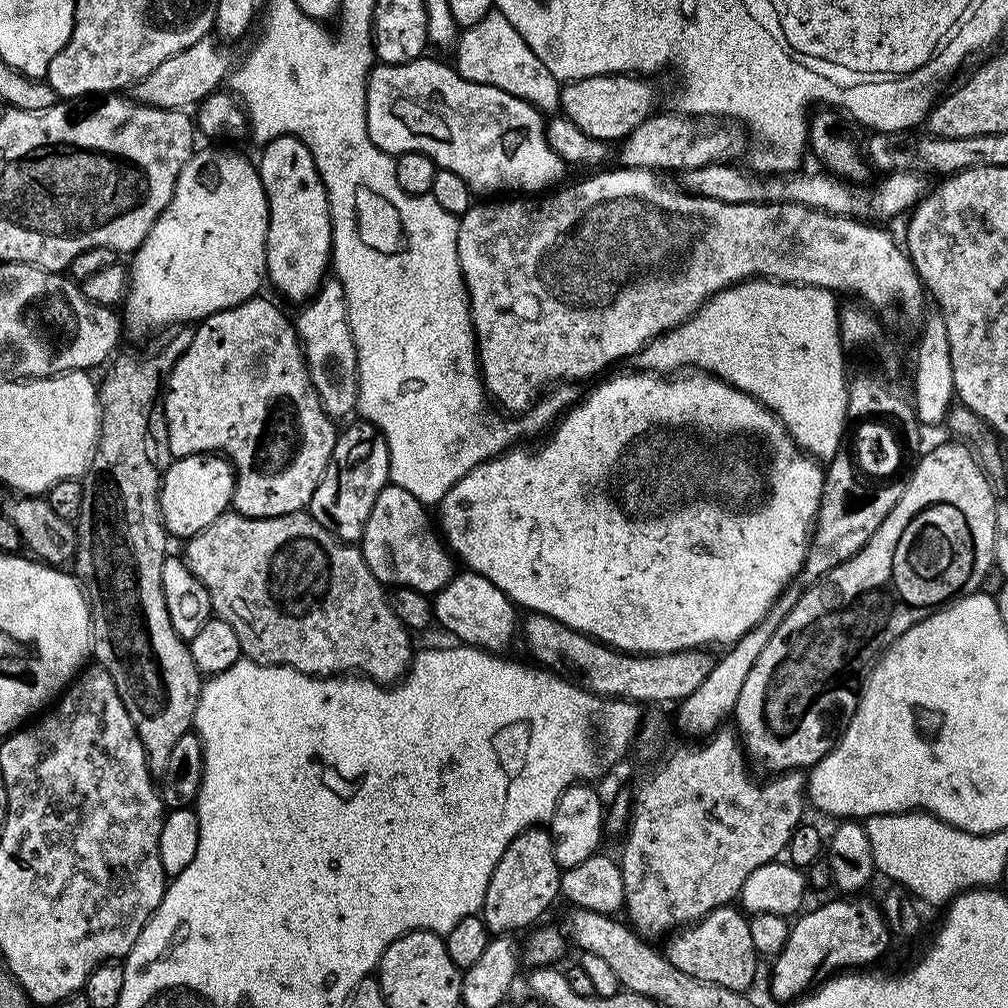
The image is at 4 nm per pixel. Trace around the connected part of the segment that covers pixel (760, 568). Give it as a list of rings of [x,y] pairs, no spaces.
[[[647,370],[635,371],[636,372],[628,372],[625,376],[612,376],[609,380],[601,379],[599,381],[601,384],[598,385],[585,400],[583,397],[579,403],[567,409],[567,411],[559,417],[558,423],[551,429],[551,432],[553,431],[552,437],[550,437],[537,452],[527,452],[526,449],[520,448],[521,446],[513,447],[503,454],[493,455],[491,460],[488,460],[484,464],[480,464],[474,470],[470,470],[470,474],[466,474],[458,482],[454,482],[454,486],[450,486],[450,490],[446,495],[439,497],[438,500],[438,504],[440,504],[440,524],[438,520],[439,531],[442,533],[447,547],[451,549],[459,559],[461,556],[461,558],[468,563],[465,565],[467,565],[471,571],[482,574],[486,578],[490,578],[490,582],[494,582],[494,586],[498,586],[498,590],[505,592],[512,600],[513,604],[528,612],[541,612],[542,614],[546,614],[550,618],[562,622],[566,626],[570,626],[574,630],[578,630],[584,633],[584,635],[592,637],[594,640],[599,640],[602,644],[607,644],[610,648],[615,648],[617,652],[655,654],[657,652],[704,650],[709,647],[707,644],[724,644],[723,646],[731,646],[735,644],[736,641],[741,640],[741,638],[743,638],[743,636],[756,624],[761,624],[761,622],[764,621],[764,615],[767,614],[771,610],[773,604],[780,599],[781,592],[785,591],[785,589],[791,585],[788,583],[790,583],[792,579],[795,581],[797,577],[799,577],[800,570],[804,566],[804,559],[808,557],[810,537],[816,526],[816,515],[820,509],[820,499],[822,498],[822,490],[824,489],[825,469],[821,467],[813,457],[809,456],[804,449],[797,446],[791,434],[784,429],[782,421],[780,421],[761,400],[755,400],[750,394],[733,388],[732,385],[726,383],[725,380],[720,380],[717,376],[705,374],[699,370],[693,371],[691,374],[676,374],[671,378],[664,374],[653,374]]]

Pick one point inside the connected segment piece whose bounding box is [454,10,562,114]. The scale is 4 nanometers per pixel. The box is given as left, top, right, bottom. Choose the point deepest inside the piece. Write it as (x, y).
(491, 52)

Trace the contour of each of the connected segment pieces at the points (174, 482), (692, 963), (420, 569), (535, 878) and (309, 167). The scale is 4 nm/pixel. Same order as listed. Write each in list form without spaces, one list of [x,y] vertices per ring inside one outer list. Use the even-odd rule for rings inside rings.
[[[220,454],[181,456],[171,461],[173,464],[163,469],[160,481],[160,513],[164,526],[173,537],[196,536],[210,522],[214,522],[224,512],[229,511],[236,485],[236,473],[231,464]]]
[[[739,907],[716,908],[710,914],[706,914],[702,920],[669,935],[666,940],[668,945],[663,945],[662,951],[671,964],[678,966],[678,970],[682,970],[682,974],[690,974],[702,982],[717,984],[731,992],[747,993],[748,987],[756,980],[756,960],[758,961],[758,953],[752,935],[750,935],[748,921],[749,917]]]
[[[389,482],[380,491],[378,498],[374,498],[374,510],[370,510],[370,518],[366,518],[366,530],[358,541],[358,547],[364,556],[366,566],[370,566],[374,578],[378,578],[381,584],[435,594],[438,590],[442,590],[442,586],[446,586],[446,582],[452,580],[454,556],[442,543],[433,521],[432,524],[428,521],[427,510],[420,504],[423,504],[421,497],[410,494],[410,490],[402,490],[402,486]]]
[[[537,826],[528,828],[522,834],[518,834],[506,846],[506,854],[498,858],[498,866],[494,866],[494,874],[490,874],[490,882],[486,886],[486,898],[482,915],[484,925],[488,927],[492,936],[512,936],[516,932],[523,933],[531,929],[537,923],[536,920],[555,900],[560,896],[560,873],[561,868],[554,858],[554,842],[552,833],[547,827]]]
[[[276,136],[259,149],[258,171],[260,181],[264,187],[264,193],[268,199],[268,233],[266,234],[266,280],[273,284],[288,300],[300,300],[307,302],[320,291],[320,285],[324,283],[330,272],[330,261],[332,258],[332,212],[328,208],[328,191],[324,189],[322,178],[316,169],[314,158],[310,154],[307,144],[303,144],[296,136]]]

